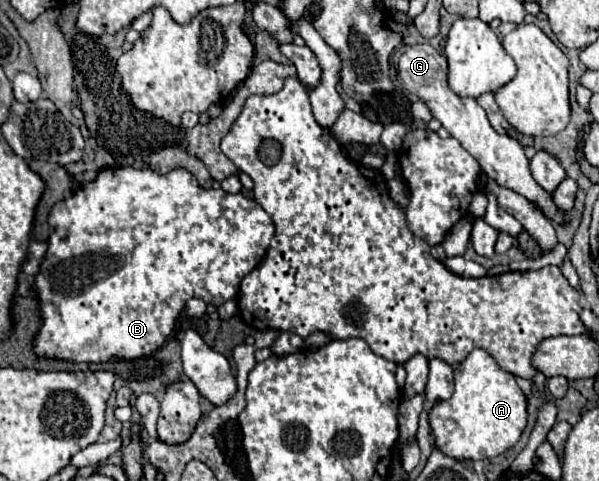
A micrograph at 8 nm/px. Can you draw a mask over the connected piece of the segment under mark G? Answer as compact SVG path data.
M429 43L403 45L401 55L399 55L399 63L397 63L397 77L409 93L417 95L429 107L431 115L441 121L441 125L449 131L449 135L455 137L477 159L477 163L481 165L485 175L493 177L499 185L521 193L531 203L539 205L539 209L543 211L545 217L559 221L559 223L565 223L565 213L561 213L553 205L553 199L533 181L531 171L529 171L529 159L525 157L521 143L517 143L509 135L493 133L493 127L489 125L483 107L475 99L457 97L449 89L449 85L447 85L447 59L443 53L439 53Z

